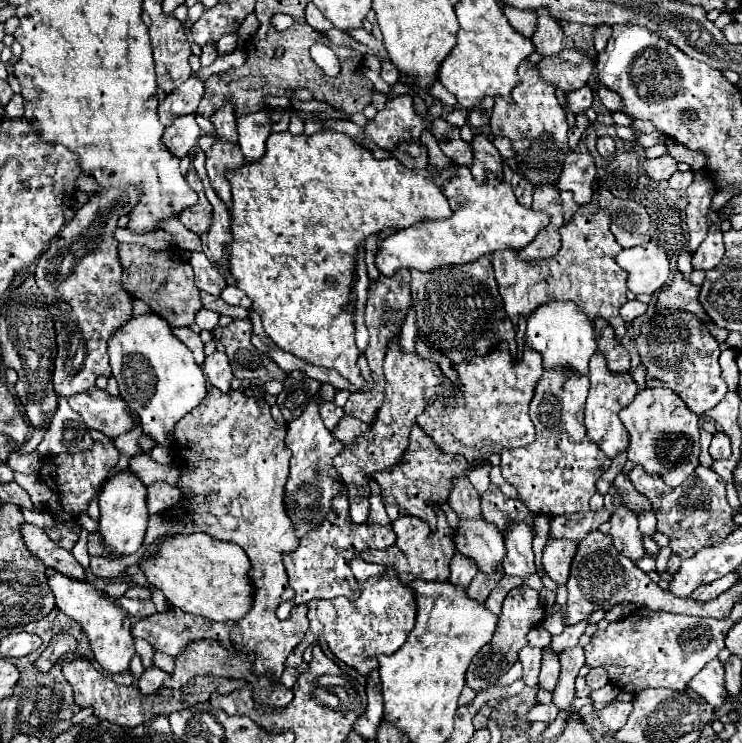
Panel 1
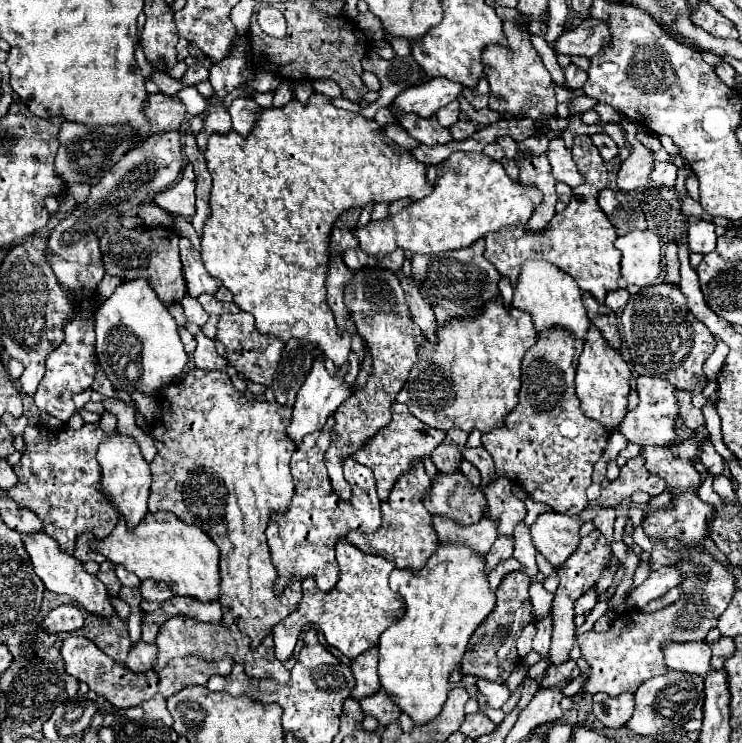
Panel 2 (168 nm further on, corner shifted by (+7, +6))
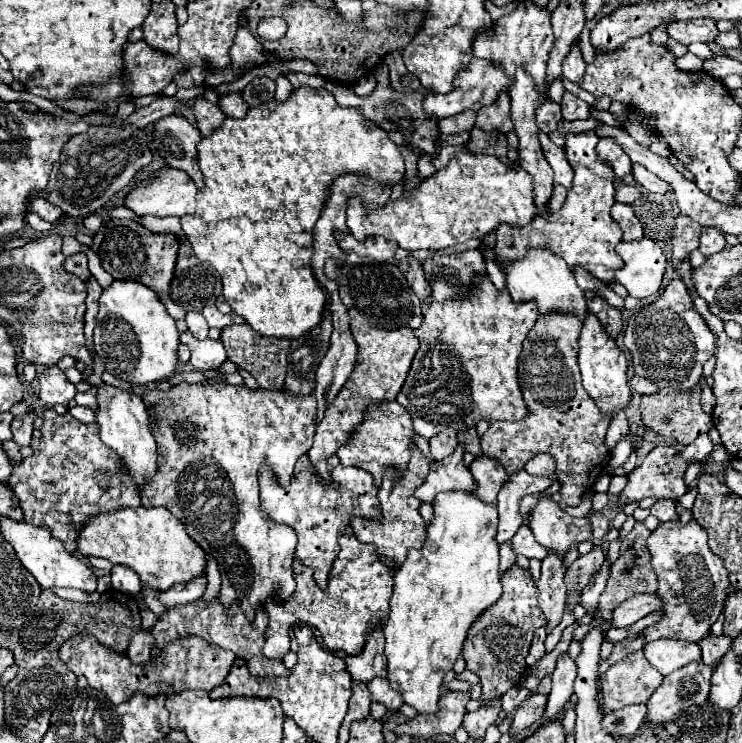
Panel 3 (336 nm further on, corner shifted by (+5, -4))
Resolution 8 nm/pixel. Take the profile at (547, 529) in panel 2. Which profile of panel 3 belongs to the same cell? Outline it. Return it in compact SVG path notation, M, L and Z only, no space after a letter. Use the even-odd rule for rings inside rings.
M542 495L530 509L530 529L538 543L566 555L572 543L582 543L592 537L592 527L586 517L570 517L550 495Z

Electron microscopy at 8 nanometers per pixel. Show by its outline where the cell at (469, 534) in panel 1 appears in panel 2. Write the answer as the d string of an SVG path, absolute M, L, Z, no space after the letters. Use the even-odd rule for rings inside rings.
M438 473L432 489L424 495L424 505L432 515L444 515L458 525L476 525L484 517L484 493L470 485L462 473Z

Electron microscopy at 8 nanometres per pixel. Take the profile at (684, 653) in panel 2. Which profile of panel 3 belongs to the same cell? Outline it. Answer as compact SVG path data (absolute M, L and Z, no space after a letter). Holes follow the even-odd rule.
M660 639L644 645L644 657L662 675L668 675L690 661L700 661L700 647L682 639Z

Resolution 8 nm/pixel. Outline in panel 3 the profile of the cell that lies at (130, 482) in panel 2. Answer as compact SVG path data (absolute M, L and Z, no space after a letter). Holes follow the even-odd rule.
M98 385L98 411L96 411L96 423L100 427L100 439L122 457L124 465L130 469L132 479L142 485L152 479L156 473L156 441L150 433L150 415L146 411L146 405L142 399L130 391L122 391L112 385Z

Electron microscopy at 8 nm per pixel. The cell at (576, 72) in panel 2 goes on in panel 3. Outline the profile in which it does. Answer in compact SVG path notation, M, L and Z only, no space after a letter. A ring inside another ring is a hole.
M574 43L570 53L566 55L566 59L562 61L562 75L568 77L570 81L578 83L582 79L582 75L584 75L584 69L586 69L586 63L582 59L582 53L580 53L578 45Z

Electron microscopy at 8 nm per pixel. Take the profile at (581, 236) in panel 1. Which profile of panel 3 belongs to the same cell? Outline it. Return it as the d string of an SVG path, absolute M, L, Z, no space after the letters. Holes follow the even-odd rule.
M594 131L566 135L564 151L570 167L574 169L574 181L566 201L560 211L536 215L536 219L532 219L532 223L524 227L498 227L494 253L500 267L504 267L504 263L508 261L522 259L528 249L542 247L556 251L556 255L560 255L570 269L574 269L574 265L582 265L604 283L614 279L614 271L620 267L620 257L614 251L614 247L622 241L622 231L610 215L610 209L614 205L614 171L608 163L598 159L598 141L600 137Z

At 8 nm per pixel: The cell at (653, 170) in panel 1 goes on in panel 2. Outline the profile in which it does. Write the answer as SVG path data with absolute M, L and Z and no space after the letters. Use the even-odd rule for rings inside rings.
M624 119L621 125L633 150L630 157L622 163L622 169L618 171L616 185L620 191L636 191L650 181L650 173L656 165L656 159L654 159L652 151L648 151L637 140L638 123L636 121Z

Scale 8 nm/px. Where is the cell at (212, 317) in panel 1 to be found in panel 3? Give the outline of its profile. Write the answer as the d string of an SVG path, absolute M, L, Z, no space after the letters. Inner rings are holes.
M186 313L186 323L188 323L188 331L196 337L196 339L206 339L208 337L208 323L202 317L202 313Z

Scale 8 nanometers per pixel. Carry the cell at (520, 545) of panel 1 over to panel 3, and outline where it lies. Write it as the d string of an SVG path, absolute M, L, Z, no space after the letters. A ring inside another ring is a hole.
M480 455L472 461L468 469L476 481L476 495L486 503L496 505L496 495L502 489L504 481L508 479L508 473L504 471L504 467L496 463L496 459Z

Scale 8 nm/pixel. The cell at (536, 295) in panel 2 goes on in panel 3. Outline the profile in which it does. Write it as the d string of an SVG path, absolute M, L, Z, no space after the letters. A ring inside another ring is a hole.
M532 249L524 259L508 263L504 269L506 275L506 289L510 291L514 301L530 301L534 299L538 303L538 309L542 315L550 311L562 311L562 313L576 313L580 319L586 317L586 299L584 291L576 287L574 273L566 267L564 259L560 259L554 251L548 249Z

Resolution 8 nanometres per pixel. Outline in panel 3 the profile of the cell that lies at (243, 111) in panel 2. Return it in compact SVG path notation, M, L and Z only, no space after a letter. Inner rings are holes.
M240 93L220 95L220 107L232 119L242 119L246 115L246 111L248 111L248 103L242 99Z

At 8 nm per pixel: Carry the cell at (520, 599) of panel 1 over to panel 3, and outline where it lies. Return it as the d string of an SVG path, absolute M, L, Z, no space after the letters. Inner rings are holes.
M512 565L506 573L502 573L502 587L504 587L502 597L494 603L494 607L488 607L488 611L484 611L484 615L480 615L480 619L476 619L476 623L472 623L472 627L468 629L464 649L462 649L462 655L466 659L466 669L474 671L480 677L482 701L498 699L508 689L512 689L512 687L516 687L520 683L520 679L522 679L522 675L526 671L524 657L528 655L534 631L538 627L544 627L544 613L540 611L538 601L536 601L536 583L534 583L532 573L528 569Z

